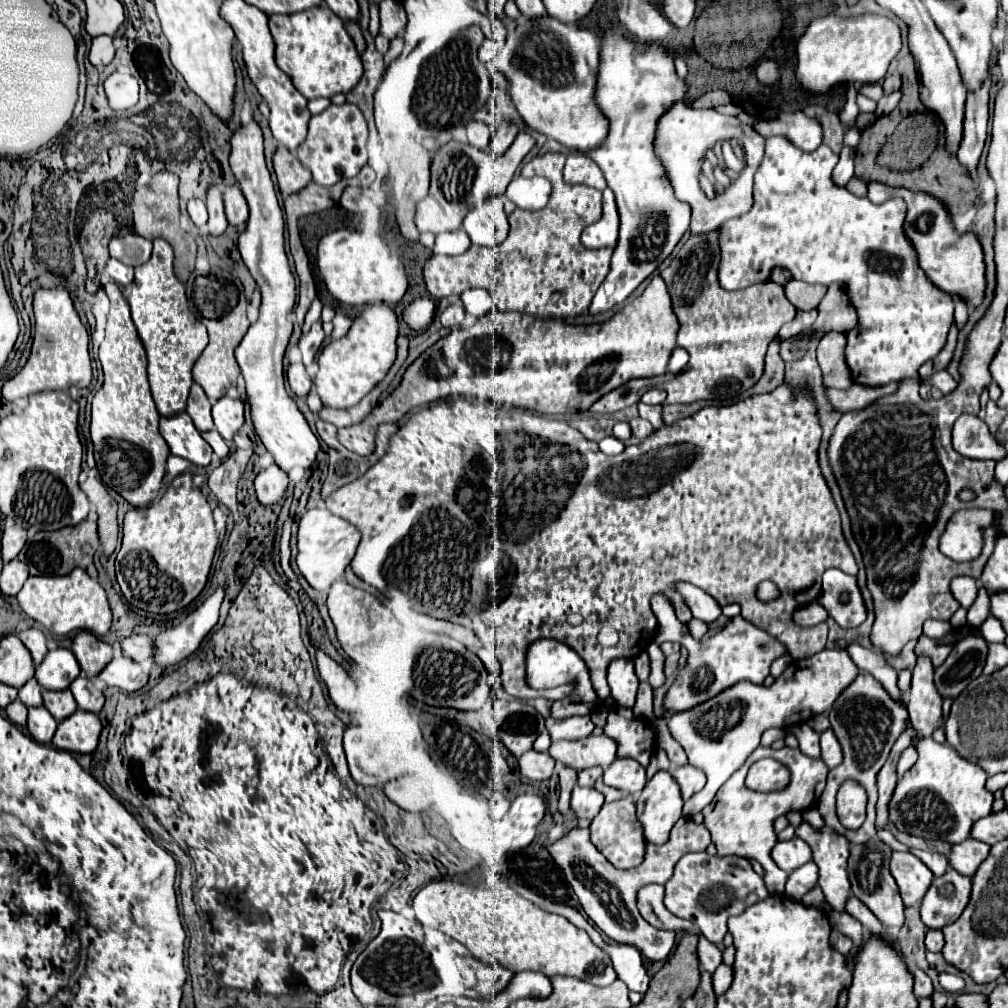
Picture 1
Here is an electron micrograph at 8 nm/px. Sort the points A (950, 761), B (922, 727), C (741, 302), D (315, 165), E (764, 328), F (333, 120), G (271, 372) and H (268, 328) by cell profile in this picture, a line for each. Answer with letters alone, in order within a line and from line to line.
A
B
C E
D F
G H

